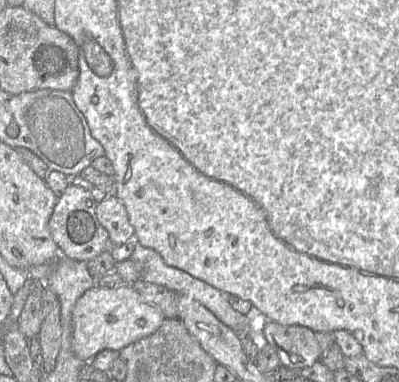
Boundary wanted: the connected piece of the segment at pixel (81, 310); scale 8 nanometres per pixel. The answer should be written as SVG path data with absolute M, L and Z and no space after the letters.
M131 285L116 288L93 287L76 302L72 312L71 347L83 361L90 361L102 350L119 352L124 347L152 335L165 320L155 307L146 303Z

